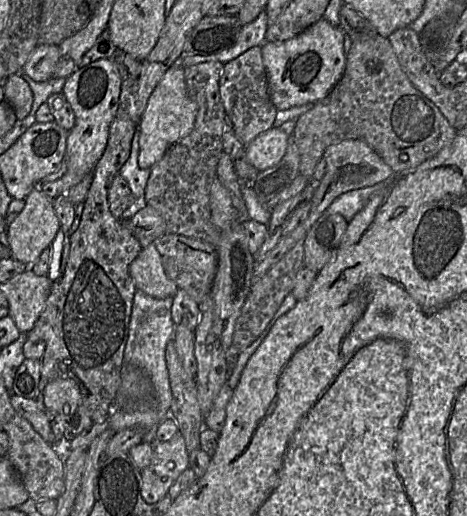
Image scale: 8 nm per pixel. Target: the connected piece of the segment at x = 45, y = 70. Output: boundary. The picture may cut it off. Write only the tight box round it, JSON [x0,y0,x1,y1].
[22,44,58,82]

